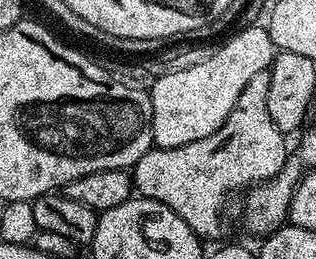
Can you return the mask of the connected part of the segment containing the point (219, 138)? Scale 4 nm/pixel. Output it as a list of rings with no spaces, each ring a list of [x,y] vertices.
[[[269,71],[262,72],[245,85],[229,118],[225,118],[223,125],[209,138],[201,138],[176,148],[151,147],[133,165],[133,188],[144,201],[156,200],[169,206],[169,210],[177,213],[204,241],[219,240],[231,228],[230,218],[223,216],[227,203],[234,198],[235,192],[242,193],[254,188],[256,184],[272,180],[284,168],[289,159],[287,140],[288,137],[277,130],[277,126],[273,126],[273,118],[269,118]]]

